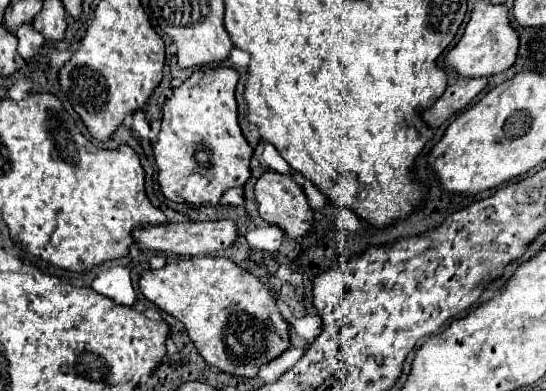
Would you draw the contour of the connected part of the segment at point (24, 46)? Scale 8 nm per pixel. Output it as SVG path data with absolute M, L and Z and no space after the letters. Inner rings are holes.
M24 23L24 27L18 27L18 53L30 63L34 57L40 55L40 49L44 45L44 37L34 29L34 23Z

